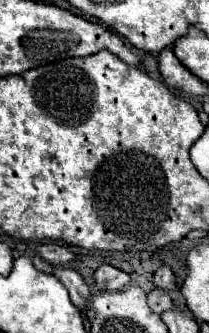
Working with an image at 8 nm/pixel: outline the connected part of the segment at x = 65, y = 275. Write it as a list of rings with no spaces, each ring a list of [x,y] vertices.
[[[52,266],[54,268],[54,276],[66,286],[66,290],[70,292],[70,298],[72,302],[84,312],[86,310],[86,302],[88,302],[88,286],[86,282],[82,280],[82,276],[74,270],[68,270],[68,268],[62,268],[62,266]]]

